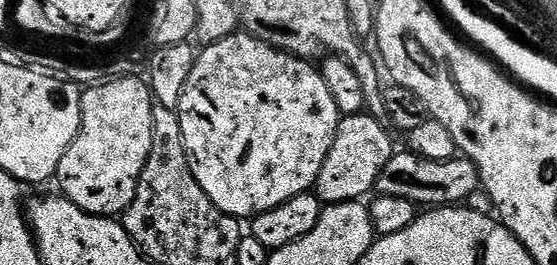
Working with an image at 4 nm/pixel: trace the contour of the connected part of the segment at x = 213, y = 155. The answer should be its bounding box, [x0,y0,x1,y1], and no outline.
[177,30,341,218]

